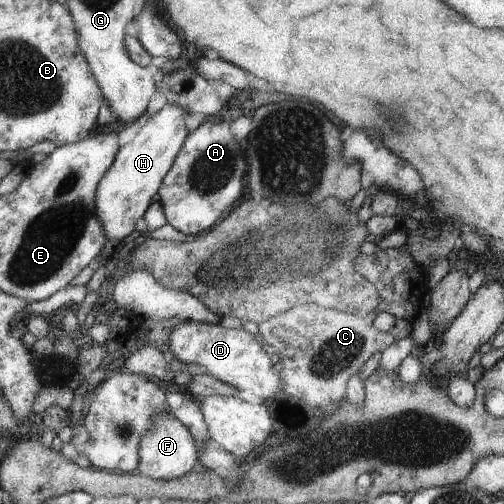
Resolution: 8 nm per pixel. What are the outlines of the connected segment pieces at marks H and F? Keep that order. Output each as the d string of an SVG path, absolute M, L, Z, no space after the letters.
M165 104L154 116L147 115L145 124L139 128L133 140L116 152L107 174L96 188L93 210L107 240L121 240L133 232L137 218L141 218L151 196L159 190L187 138L186 114L189 114L188 110L179 105Z
M171 413L157 415L152 427L144 432L139 444L139 464L135 470L137 474L152 478L176 479L187 471L193 471L197 464L197 450L192 433L188 431L180 420Z

